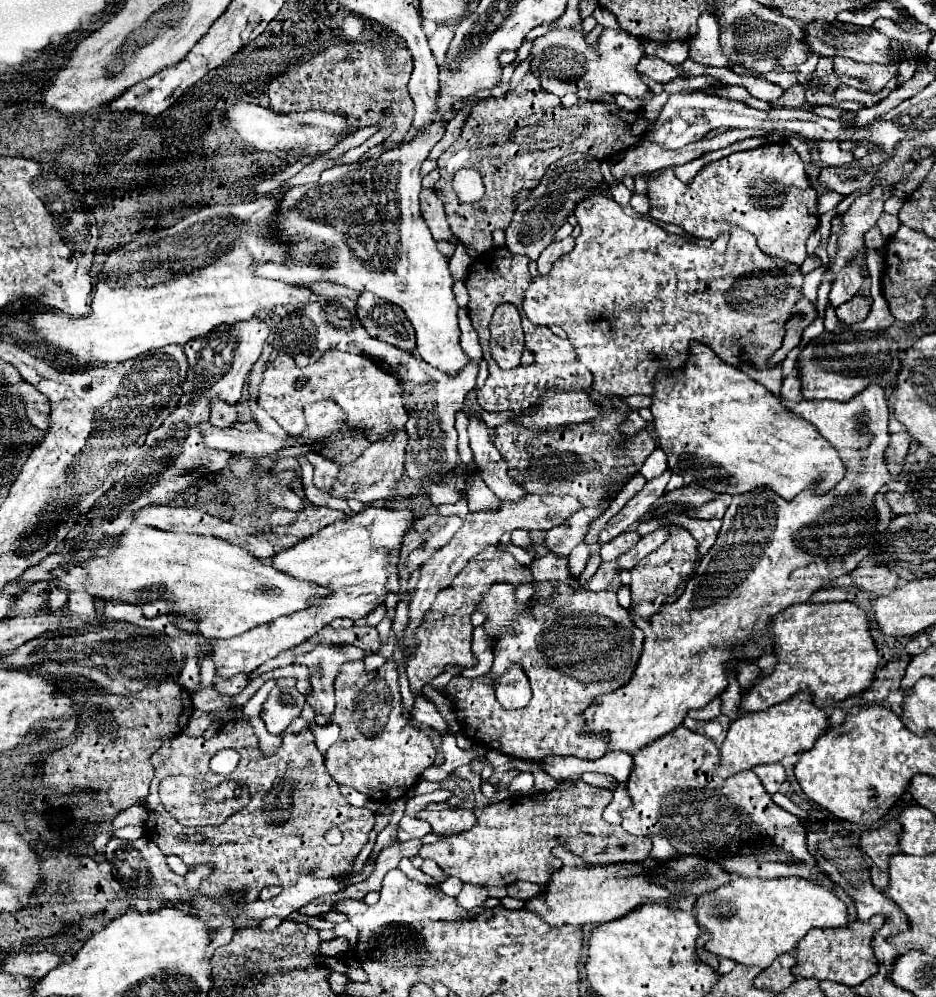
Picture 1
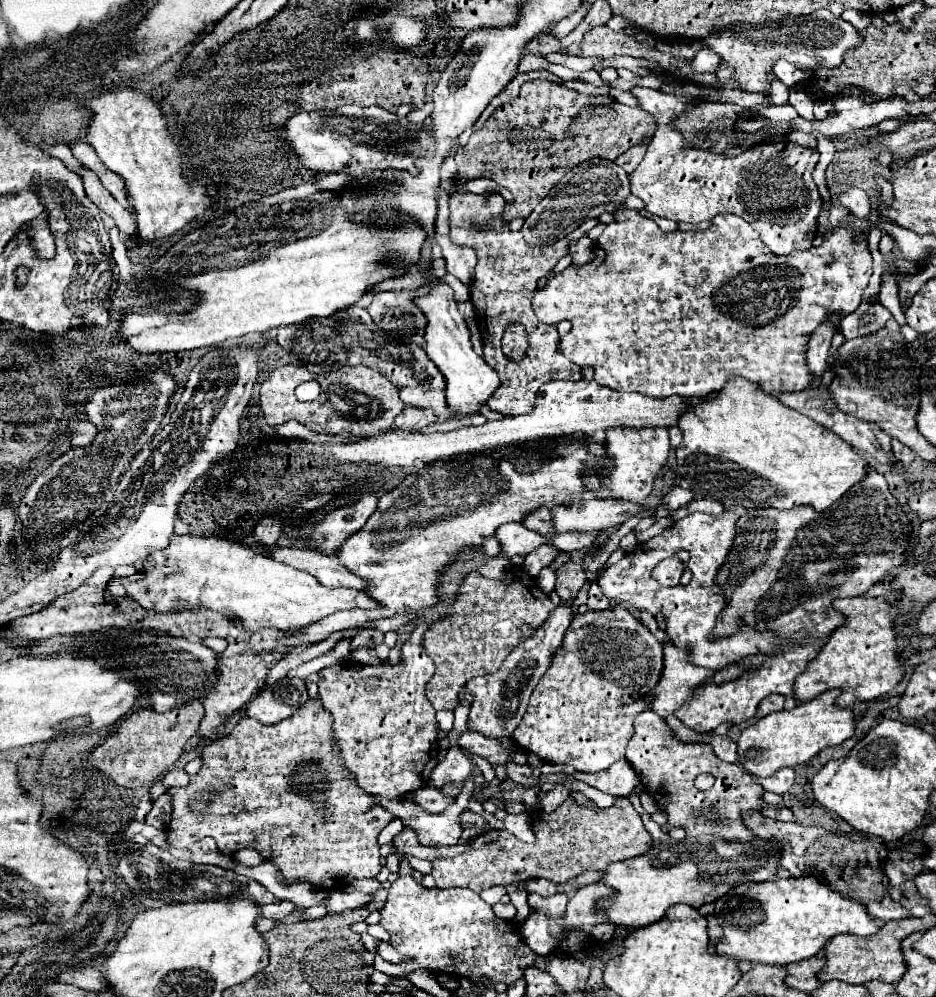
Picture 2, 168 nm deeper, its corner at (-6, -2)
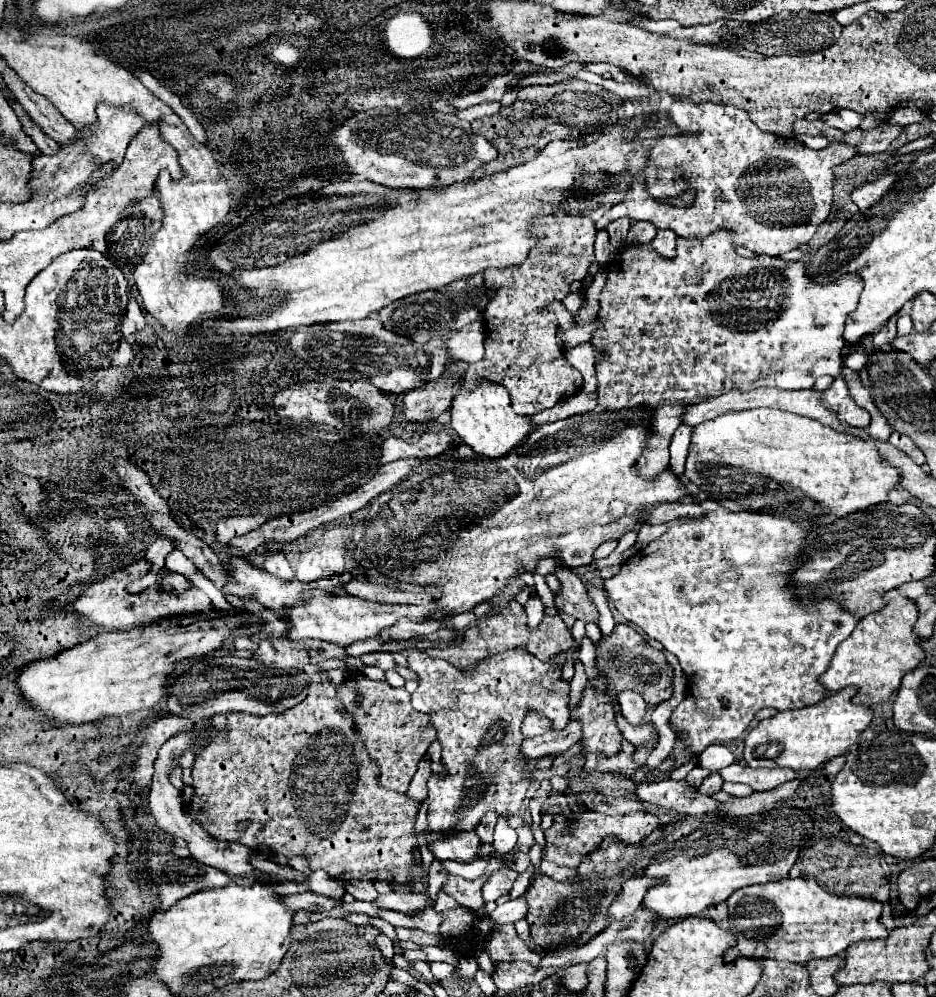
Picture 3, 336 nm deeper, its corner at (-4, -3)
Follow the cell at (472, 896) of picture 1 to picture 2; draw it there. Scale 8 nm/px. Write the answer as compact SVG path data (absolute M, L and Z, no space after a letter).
M496 903L493 906L493 911L495 915L497 915L497 917L508 921L512 920L517 912L516 908L511 903L507 903L507 904Z

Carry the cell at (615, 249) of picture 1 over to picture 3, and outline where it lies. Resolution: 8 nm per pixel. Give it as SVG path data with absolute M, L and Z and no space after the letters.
M715 230L707 234L705 238L677 238L677 254L673 258L663 258L657 254L649 244L629 244L625 246L613 262L605 264L603 270L607 274L607 284L601 290L601 300L599 300L599 312L597 312L597 322L601 324L599 330L593 332L591 344L597 350L595 358L595 368L597 368L597 404L605 410L621 410L621 408L637 408L645 406L645 412L649 414L649 440L645 440L645 450L641 452L641 458L637 462L637 474L641 478L655 478L663 470L669 468L669 444L675 428L679 426L677 414L689 406L689 402L701 402L707 398L721 396L733 388L739 390L755 390L763 386L775 386L781 390L805 390L813 388L815 380L819 376L839 376L841 370L841 348L845 346L843 340L843 324L845 318L857 308L859 296L863 290L863 280L857 274L843 274L837 280L829 284L817 284L813 278L807 274L807 264L805 262L787 262L783 258L773 258L773 256L749 256L743 258L735 252L733 248L733 232L729 230Z

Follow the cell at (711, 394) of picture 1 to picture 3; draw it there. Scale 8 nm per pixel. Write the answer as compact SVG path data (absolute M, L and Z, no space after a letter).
M775 408L727 412L709 422L697 424L691 434L685 478L707 494L707 502L701 504L705 508L713 502L727 510L769 512L777 518L789 518L803 528L831 524L855 510L887 502L887 492L899 484L897 470L881 460L873 444L837 432L817 420Z

